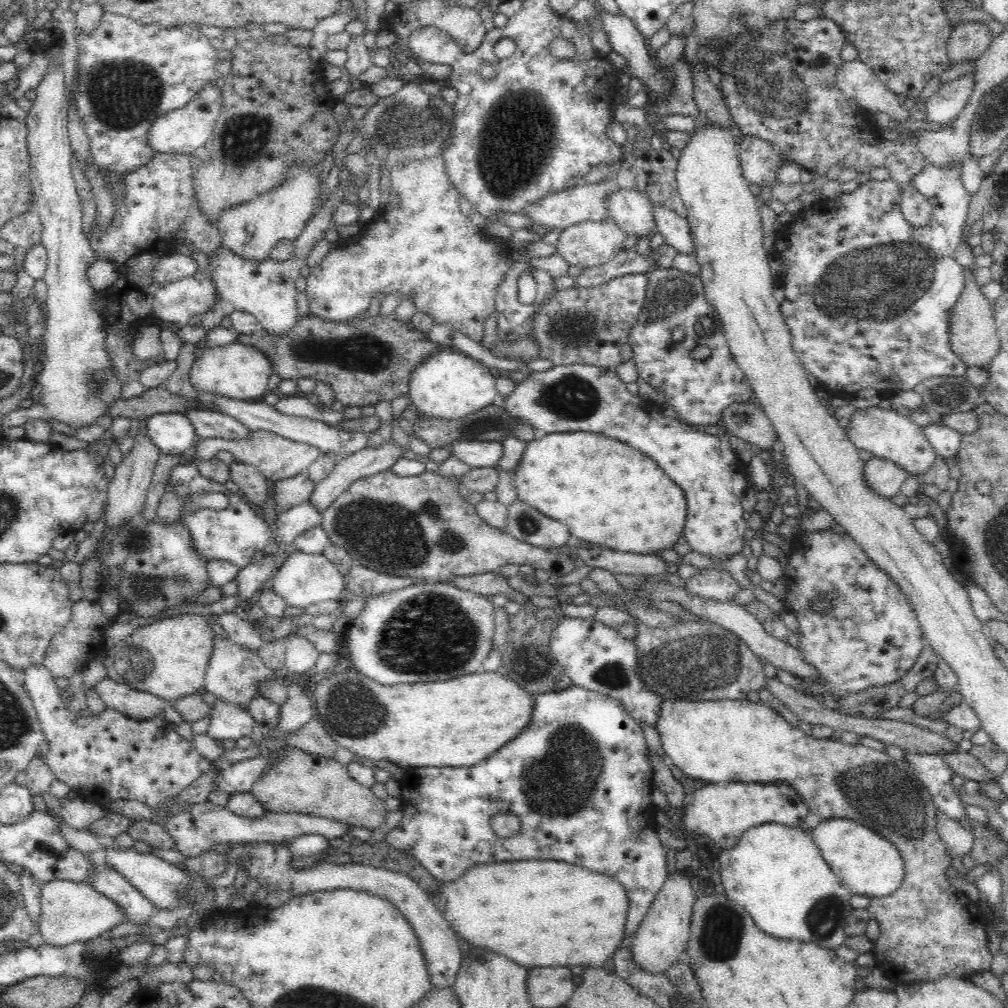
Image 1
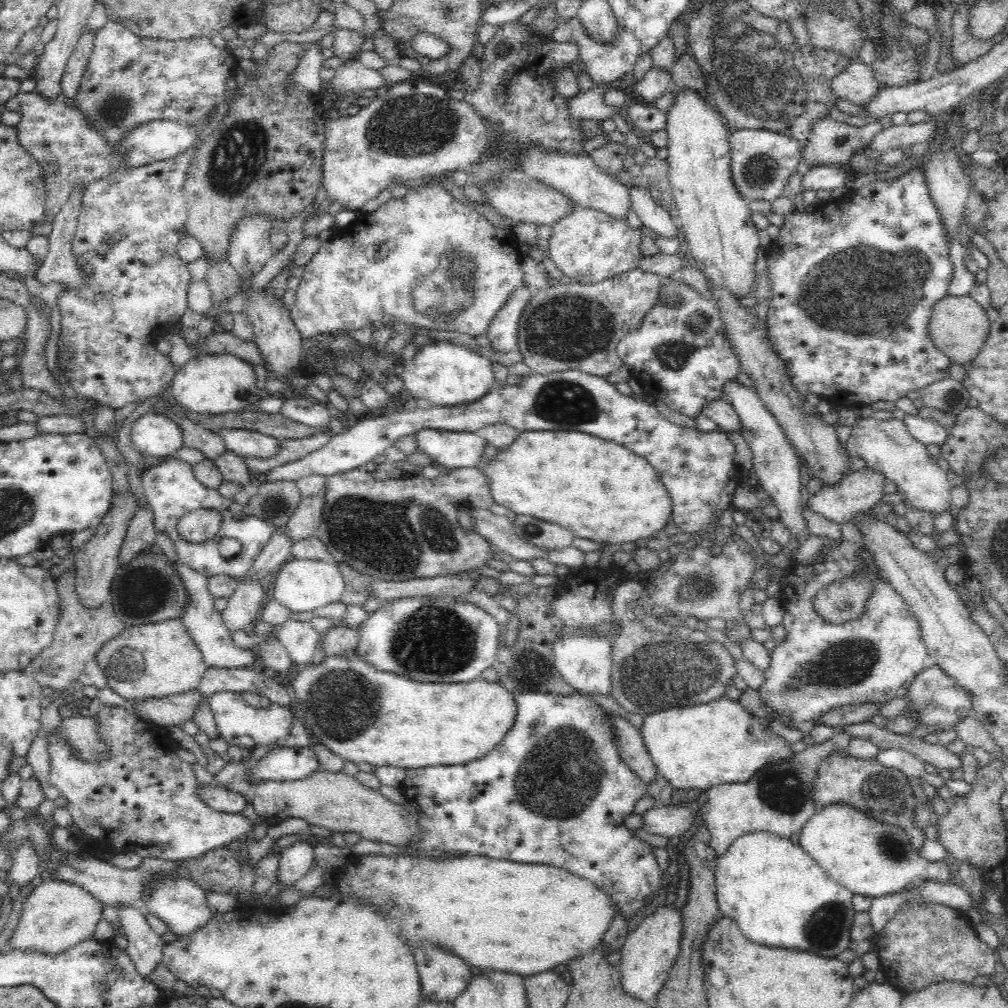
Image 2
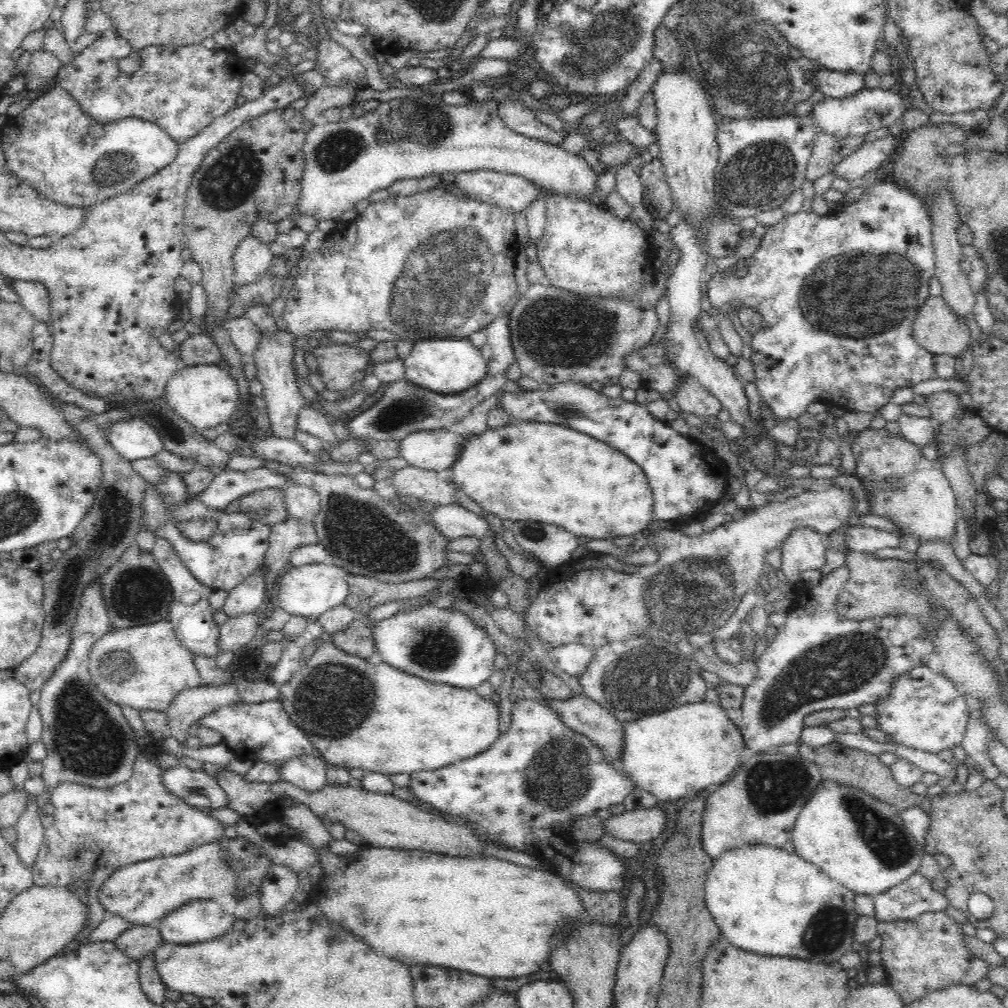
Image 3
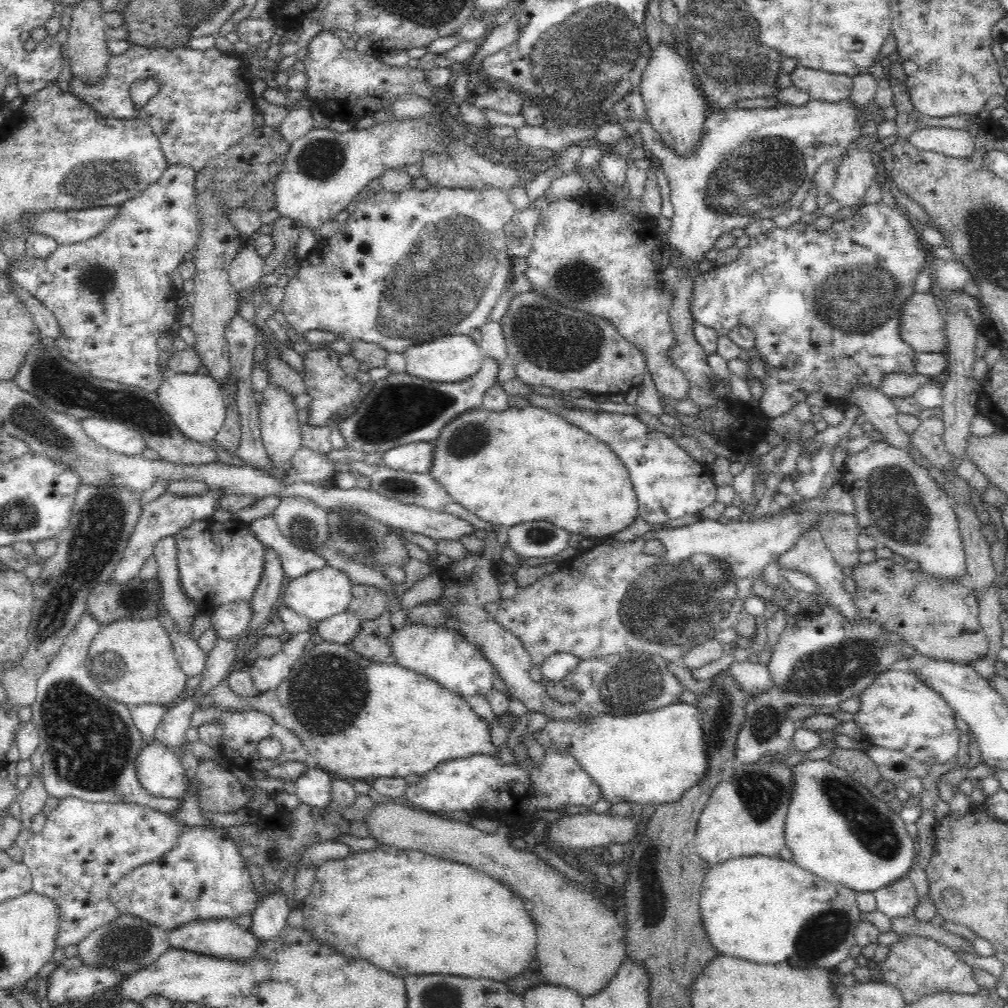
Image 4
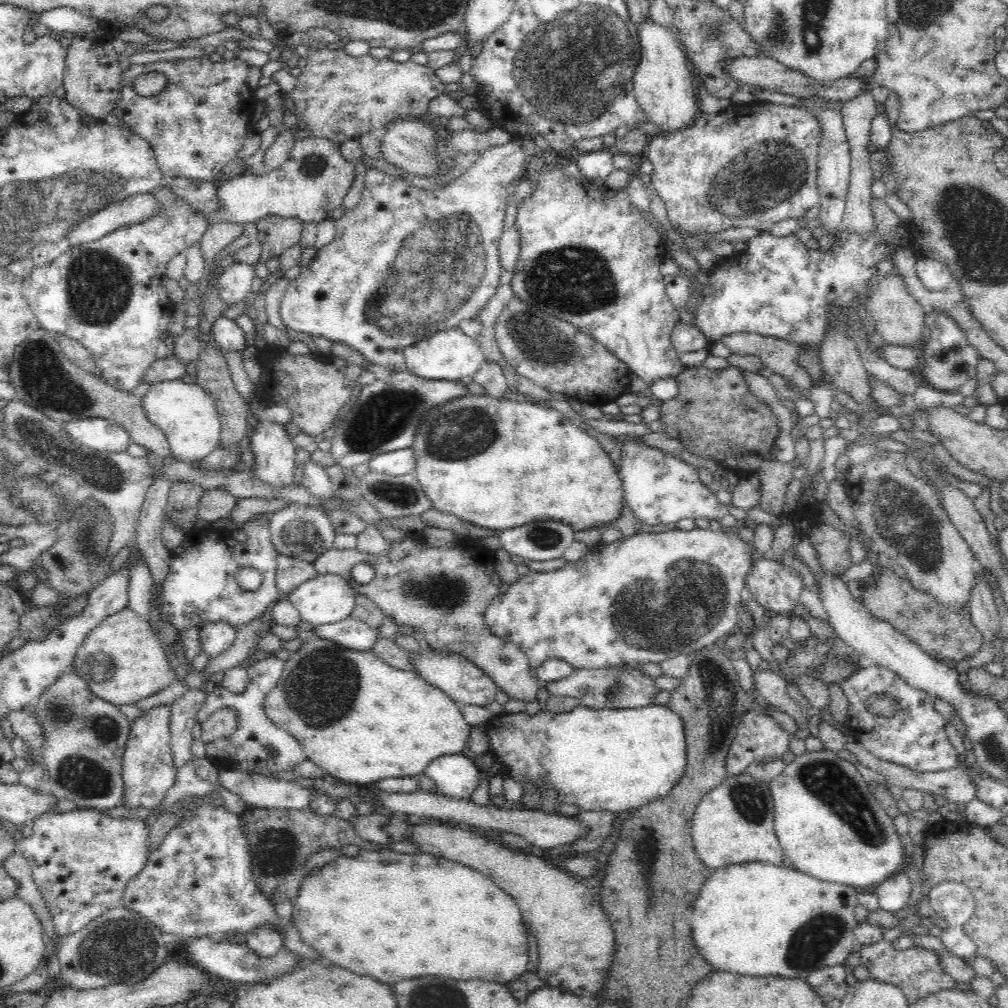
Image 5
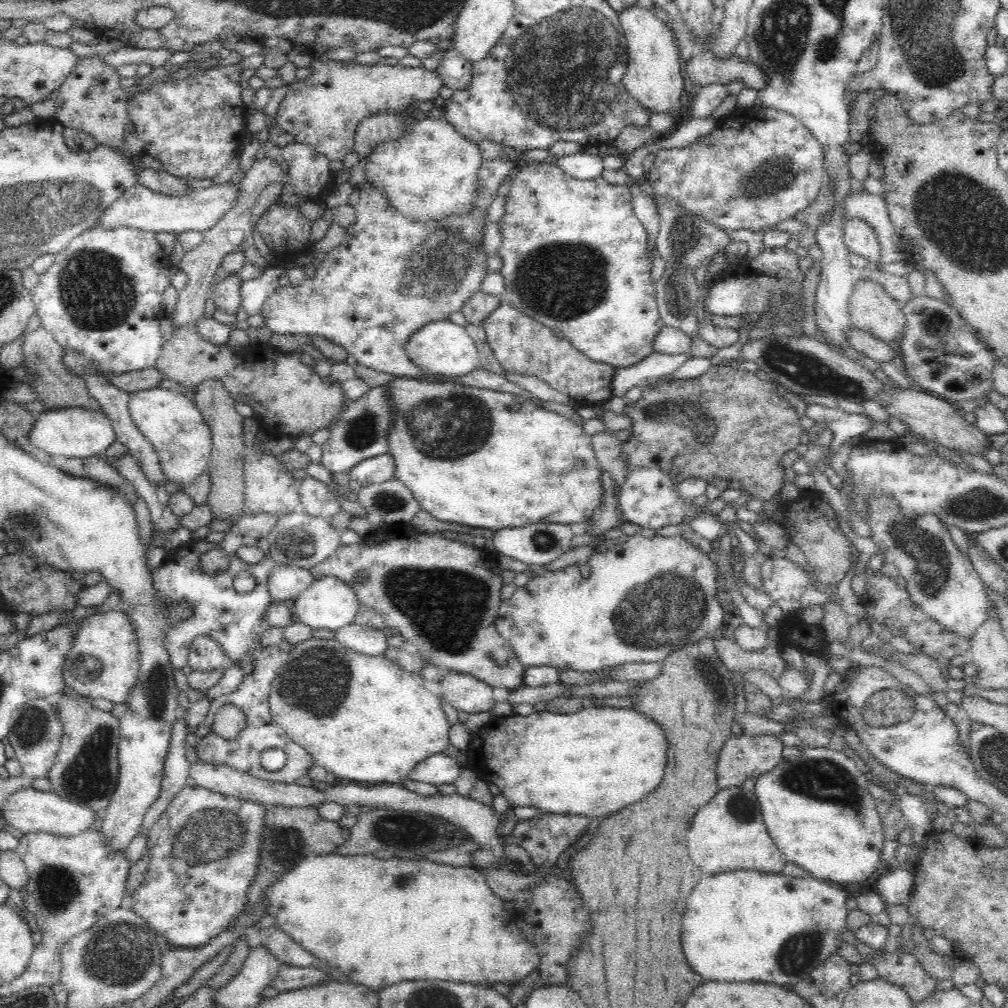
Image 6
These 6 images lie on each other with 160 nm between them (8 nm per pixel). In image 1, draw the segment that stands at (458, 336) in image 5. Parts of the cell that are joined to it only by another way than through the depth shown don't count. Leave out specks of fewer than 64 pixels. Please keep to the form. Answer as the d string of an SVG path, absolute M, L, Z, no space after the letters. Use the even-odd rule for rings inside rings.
M443 347L432 352L410 374L409 392L411 406L426 417L460 419L471 412L482 410L498 398L495 376L491 369L477 359L456 349Z

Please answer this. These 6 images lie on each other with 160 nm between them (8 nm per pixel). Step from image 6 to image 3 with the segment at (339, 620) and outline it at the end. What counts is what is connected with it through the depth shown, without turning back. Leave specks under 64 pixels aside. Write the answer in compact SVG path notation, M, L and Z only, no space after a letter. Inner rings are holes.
M326 561L318 564L305 564L288 568L278 578L277 606L290 615L299 615L309 619L320 617L336 606L345 605L348 597L347 572Z

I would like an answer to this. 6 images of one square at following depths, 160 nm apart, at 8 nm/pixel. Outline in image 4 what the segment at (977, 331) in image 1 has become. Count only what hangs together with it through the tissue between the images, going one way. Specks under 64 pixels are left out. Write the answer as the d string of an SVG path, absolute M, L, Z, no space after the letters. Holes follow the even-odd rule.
M912 292L900 310L898 335L914 352L945 353L945 317L933 292Z

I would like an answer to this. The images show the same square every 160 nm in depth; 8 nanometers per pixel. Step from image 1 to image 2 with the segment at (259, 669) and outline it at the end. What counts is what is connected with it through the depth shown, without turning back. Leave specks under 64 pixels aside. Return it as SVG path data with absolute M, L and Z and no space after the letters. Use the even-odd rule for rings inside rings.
M178 560L170 561L170 563L174 565L178 577L182 579L182 584L187 593L187 602L183 609L181 622L187 634L194 641L194 645L200 650L204 663L208 667L219 668L242 669L244 666L256 667L259 664L257 650L240 649L234 646L231 633L224 625L221 613L214 607L215 599L209 594L209 578Z

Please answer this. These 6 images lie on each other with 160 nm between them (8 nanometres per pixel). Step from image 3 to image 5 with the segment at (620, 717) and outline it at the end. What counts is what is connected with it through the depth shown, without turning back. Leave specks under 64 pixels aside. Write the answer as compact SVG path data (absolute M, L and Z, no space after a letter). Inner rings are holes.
M614 666L596 670L573 670L566 678L547 682L544 687L548 696L572 697L578 699L580 705L592 709L628 709L652 705L652 696L659 691L651 676L639 670L617 670Z

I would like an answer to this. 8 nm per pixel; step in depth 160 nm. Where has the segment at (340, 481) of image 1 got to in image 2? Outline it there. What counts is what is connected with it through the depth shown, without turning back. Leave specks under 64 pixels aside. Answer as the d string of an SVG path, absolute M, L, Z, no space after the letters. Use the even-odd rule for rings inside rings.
M322 493L301 499L296 510L280 526L292 544L316 534L322 520L322 506L324 506Z

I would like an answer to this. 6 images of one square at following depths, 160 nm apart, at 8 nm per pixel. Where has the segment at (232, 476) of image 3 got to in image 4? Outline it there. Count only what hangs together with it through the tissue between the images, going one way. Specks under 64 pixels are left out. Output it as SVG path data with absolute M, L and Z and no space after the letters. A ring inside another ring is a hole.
M214 491L213 495L207 492L202 496L180 497L165 492L145 505L141 509L141 515L128 540L126 552L124 552L122 560L118 562L114 572L110 574L110 578L106 580L106 583L118 583L119 586L124 586L133 578L138 577L143 564L148 562L147 558L153 554L153 548L158 540L164 538L164 536L175 535L183 528L190 526L193 522L210 518L212 512L217 510L216 502L218 502L220 494L223 494L223 492Z

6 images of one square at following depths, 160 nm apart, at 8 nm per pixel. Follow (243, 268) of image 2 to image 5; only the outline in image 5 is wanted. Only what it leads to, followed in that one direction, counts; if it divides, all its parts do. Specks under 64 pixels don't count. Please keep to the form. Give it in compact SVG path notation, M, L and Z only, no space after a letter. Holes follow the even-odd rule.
M234 263L230 268L222 271L216 287L224 306L231 307L244 301L246 294L252 290L254 276L254 265L248 263Z

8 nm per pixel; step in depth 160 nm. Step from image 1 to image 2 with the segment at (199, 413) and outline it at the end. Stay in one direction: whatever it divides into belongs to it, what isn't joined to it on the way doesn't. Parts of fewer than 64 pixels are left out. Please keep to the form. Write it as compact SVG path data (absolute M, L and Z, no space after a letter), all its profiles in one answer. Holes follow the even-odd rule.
M246 429L221 430L219 435L224 439L225 447L238 456L250 458L272 458L279 451L279 440L258 431Z

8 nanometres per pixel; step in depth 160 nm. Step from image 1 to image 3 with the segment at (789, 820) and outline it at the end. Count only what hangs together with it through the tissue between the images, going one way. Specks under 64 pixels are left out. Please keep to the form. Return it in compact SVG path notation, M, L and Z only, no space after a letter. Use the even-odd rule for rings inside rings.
M745 749L740 750L738 760L740 762L736 772L732 774L732 778L712 787L706 797L701 841L702 849L712 860L718 858L723 852L746 845L784 846L785 842L791 840L794 820L796 820L800 808L806 804L808 798L812 796L812 792L824 781L818 770L818 765L798 754L786 756L775 751L761 753ZM658 807L611 814L601 822L604 834L626 842L646 842L666 830L666 814Z

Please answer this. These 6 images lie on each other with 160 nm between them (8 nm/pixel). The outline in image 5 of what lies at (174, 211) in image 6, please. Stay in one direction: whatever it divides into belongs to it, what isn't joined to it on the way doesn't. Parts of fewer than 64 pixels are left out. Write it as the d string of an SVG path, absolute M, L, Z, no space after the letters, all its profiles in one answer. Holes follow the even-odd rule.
M308 137L304 140L294 142L289 153L289 158L282 163L281 168L266 174L266 176L253 176L251 173L239 175L233 179L223 182L217 188L218 208L212 212L201 212L193 209L196 215L202 215L208 226L214 223L243 223L255 222L268 214L274 214L284 218L297 218L304 222L320 222L326 219L334 208L342 204L348 190L353 185L355 174L355 161L343 160L339 146L331 144L326 138ZM154 191L126 197L74 225L67 234L72 246L98 240L113 230L141 223L161 213L161 206Z

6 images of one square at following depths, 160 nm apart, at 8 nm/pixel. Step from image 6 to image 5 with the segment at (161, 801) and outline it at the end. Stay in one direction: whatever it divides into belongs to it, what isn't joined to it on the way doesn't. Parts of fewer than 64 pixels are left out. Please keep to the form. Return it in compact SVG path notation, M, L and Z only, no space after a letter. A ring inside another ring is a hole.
M208 683L202 684L202 689L188 689L171 704L169 716L171 741L169 743L176 772L194 758L190 753L190 742L193 740L191 732L197 723L197 712L202 708L209 689Z

